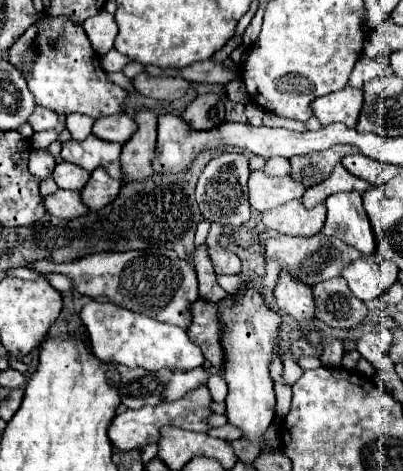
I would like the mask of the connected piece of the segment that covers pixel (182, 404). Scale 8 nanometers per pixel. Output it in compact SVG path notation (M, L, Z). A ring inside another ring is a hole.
M196 387L192 391L188 391L182 399L178 401L162 401L158 405L144 405L140 409L126 409L122 413L118 413L112 419L112 425L108 429L108 437L110 441L122 449L122 451L130 451L134 447L146 447L148 443L154 443L160 439L160 427L164 425L176 425L188 431L200 431L200 433L208 433L212 427L208 425L208 417L212 415L212 395L206 387Z

